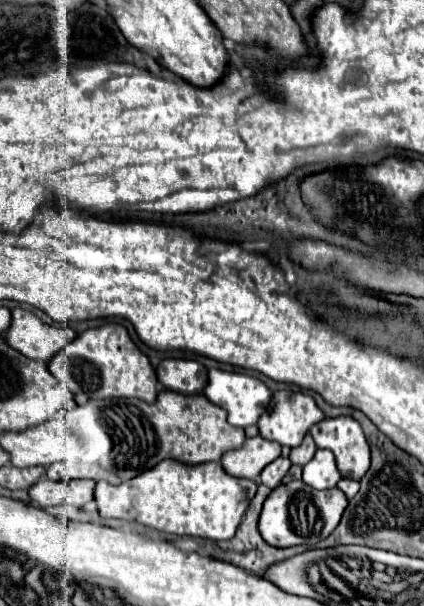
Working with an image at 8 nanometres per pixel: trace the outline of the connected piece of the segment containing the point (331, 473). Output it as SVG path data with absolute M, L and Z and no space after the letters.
M318 449L314 459L304 465L302 479L306 485L310 485L314 489L330 489L330 487L336 487L336 483L342 479L342 475L338 473L334 455L326 449Z

